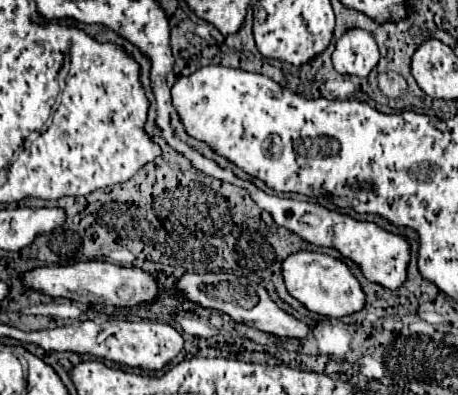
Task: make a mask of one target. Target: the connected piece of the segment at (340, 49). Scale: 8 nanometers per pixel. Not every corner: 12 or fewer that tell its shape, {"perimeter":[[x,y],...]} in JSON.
{"perimeter":[[352,27],[332,53],[342,75],[366,77],[378,63],[378,43]]}

